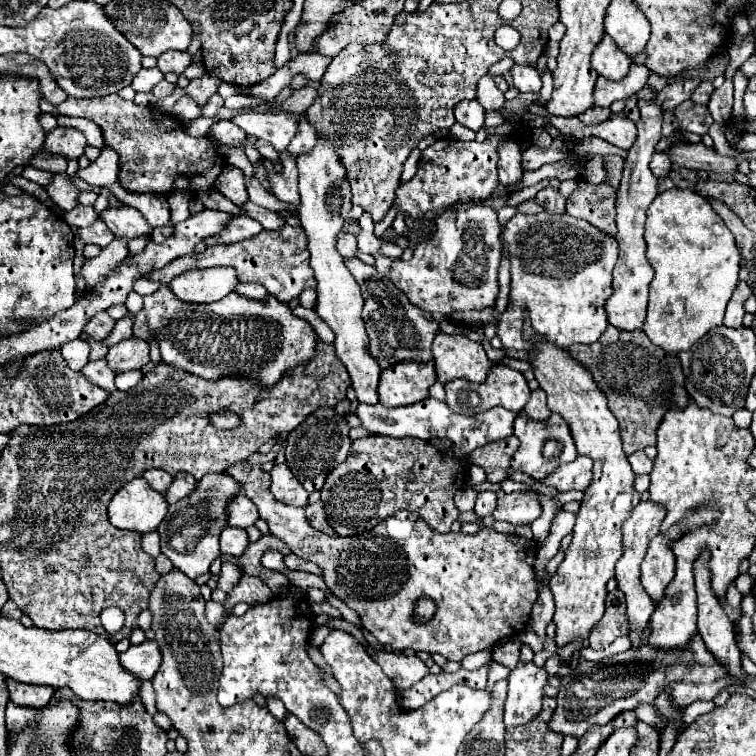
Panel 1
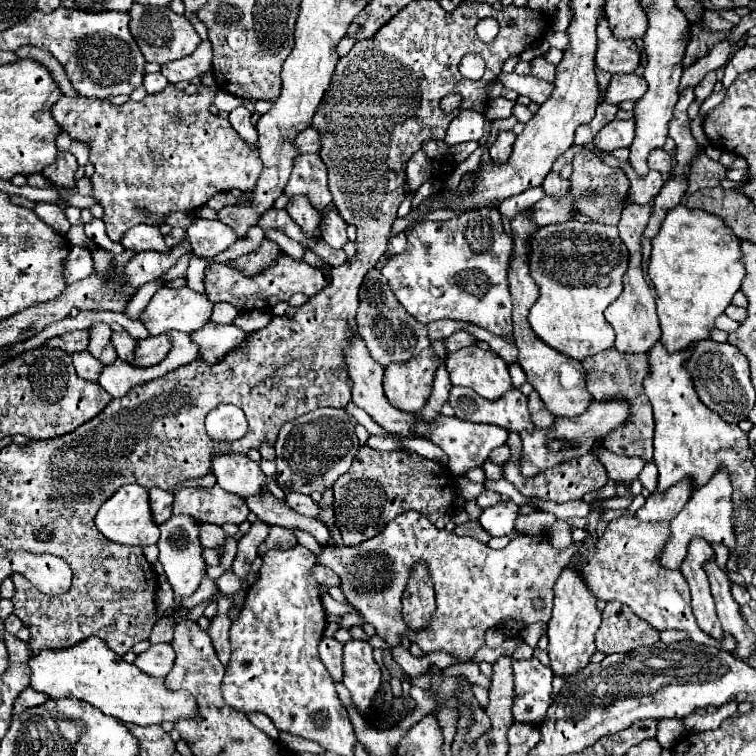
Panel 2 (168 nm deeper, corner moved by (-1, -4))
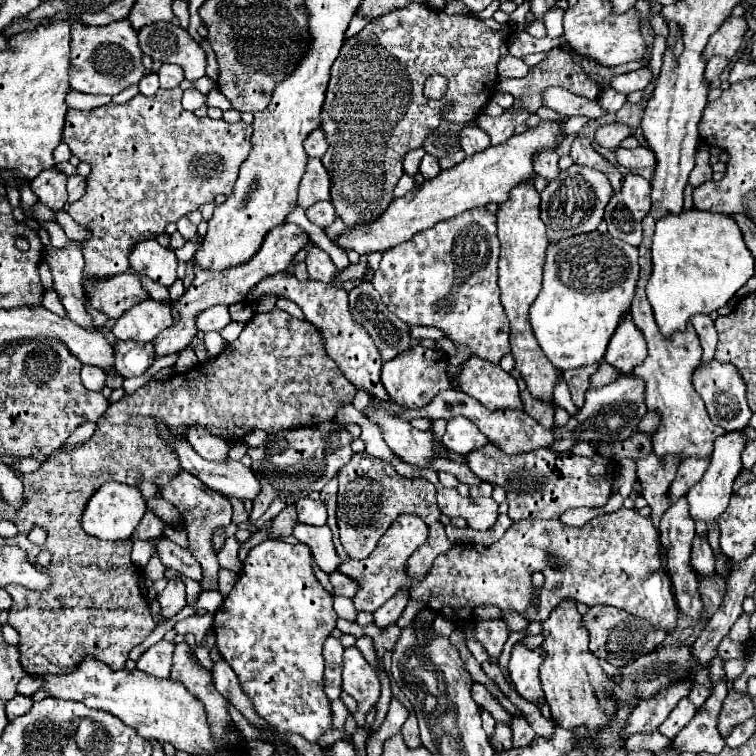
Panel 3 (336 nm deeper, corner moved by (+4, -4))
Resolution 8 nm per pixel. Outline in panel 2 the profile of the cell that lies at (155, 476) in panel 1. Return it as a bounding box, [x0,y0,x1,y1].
[149,488,173,524]

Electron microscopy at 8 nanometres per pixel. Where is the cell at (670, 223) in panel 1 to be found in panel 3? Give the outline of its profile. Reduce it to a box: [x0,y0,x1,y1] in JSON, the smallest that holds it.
[646,210,754,336]

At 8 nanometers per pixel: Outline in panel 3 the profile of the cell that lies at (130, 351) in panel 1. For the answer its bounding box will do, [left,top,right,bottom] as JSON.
[154,224,310,358]

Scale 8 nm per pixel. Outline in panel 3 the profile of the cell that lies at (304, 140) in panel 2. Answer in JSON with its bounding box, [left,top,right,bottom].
[304,128,328,158]

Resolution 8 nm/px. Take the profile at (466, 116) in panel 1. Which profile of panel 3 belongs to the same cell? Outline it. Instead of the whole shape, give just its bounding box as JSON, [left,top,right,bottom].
[460,126,490,156]

